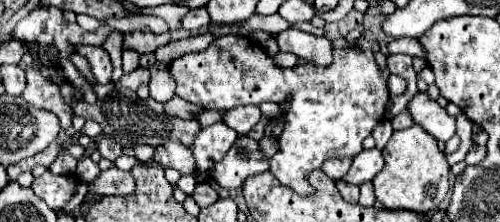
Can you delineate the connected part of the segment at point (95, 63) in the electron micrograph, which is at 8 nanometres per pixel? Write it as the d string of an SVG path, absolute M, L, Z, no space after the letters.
M77 47L77 51L89 59L91 71L93 71L97 83L107 83L111 79L113 65L111 65L109 53L103 47Z

